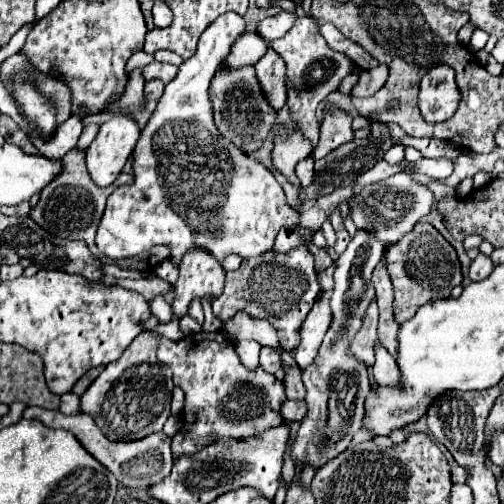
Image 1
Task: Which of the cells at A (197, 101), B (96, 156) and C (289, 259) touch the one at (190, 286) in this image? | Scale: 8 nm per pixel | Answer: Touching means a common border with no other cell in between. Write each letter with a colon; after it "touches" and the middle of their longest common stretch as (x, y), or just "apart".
A: touches (200, 248)
B: apart
C: touches (223, 287)

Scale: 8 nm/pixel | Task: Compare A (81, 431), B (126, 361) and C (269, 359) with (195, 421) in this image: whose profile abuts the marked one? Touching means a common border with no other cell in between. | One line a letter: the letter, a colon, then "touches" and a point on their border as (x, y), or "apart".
A: touches (170, 448)
B: touches (163, 363)
C: touches (265, 370)

